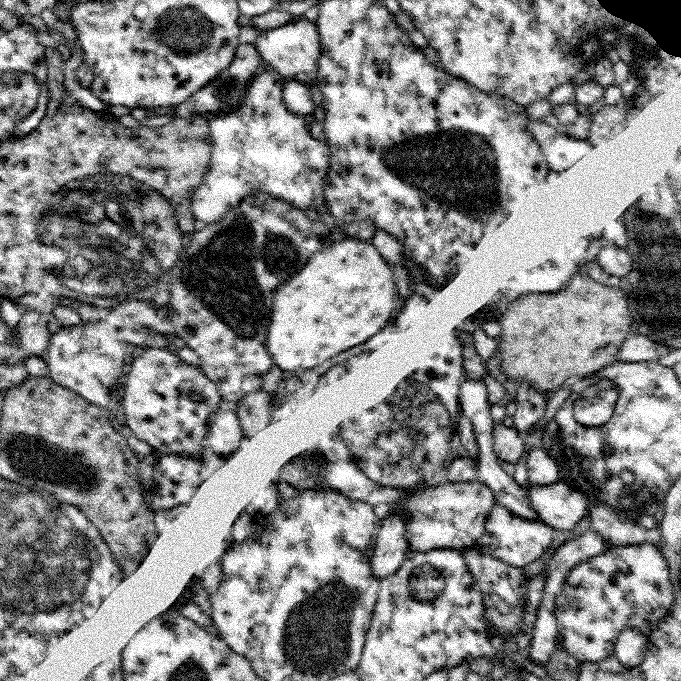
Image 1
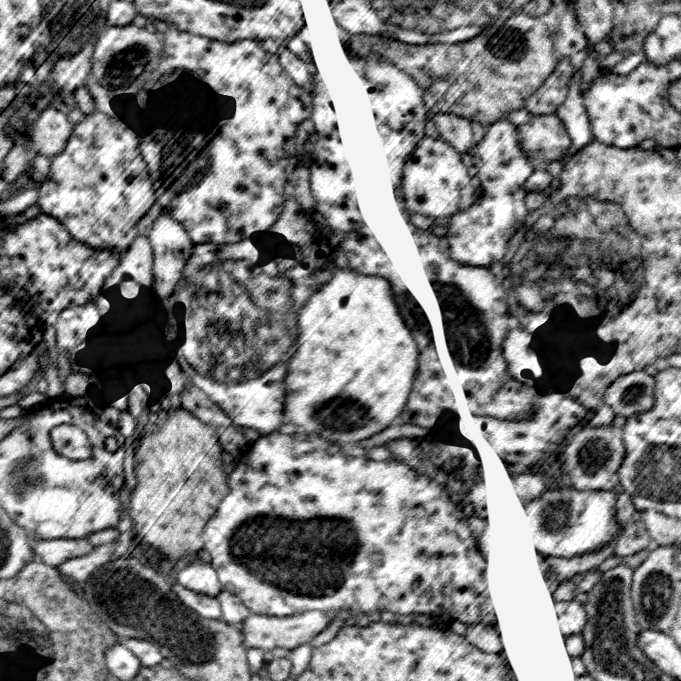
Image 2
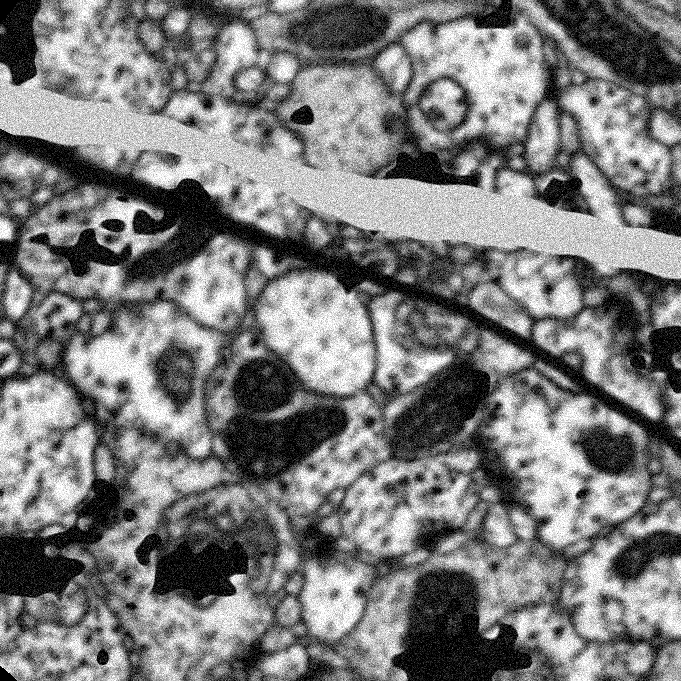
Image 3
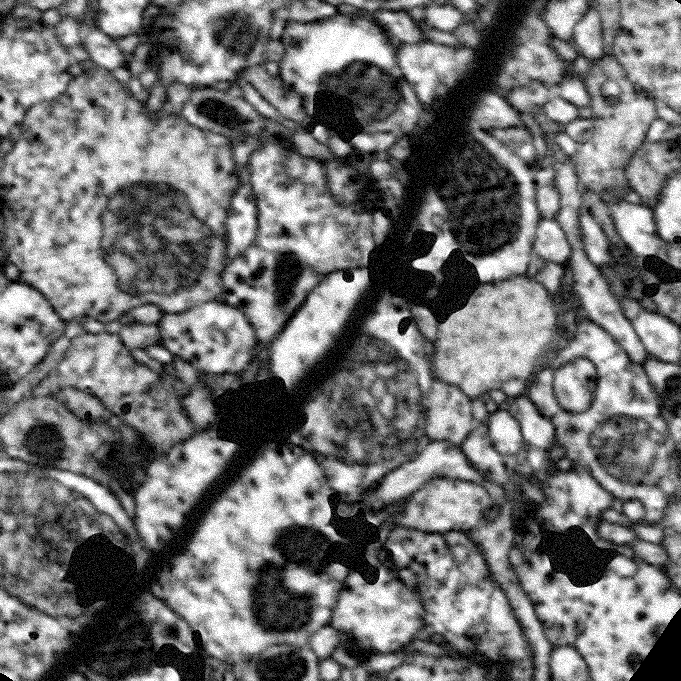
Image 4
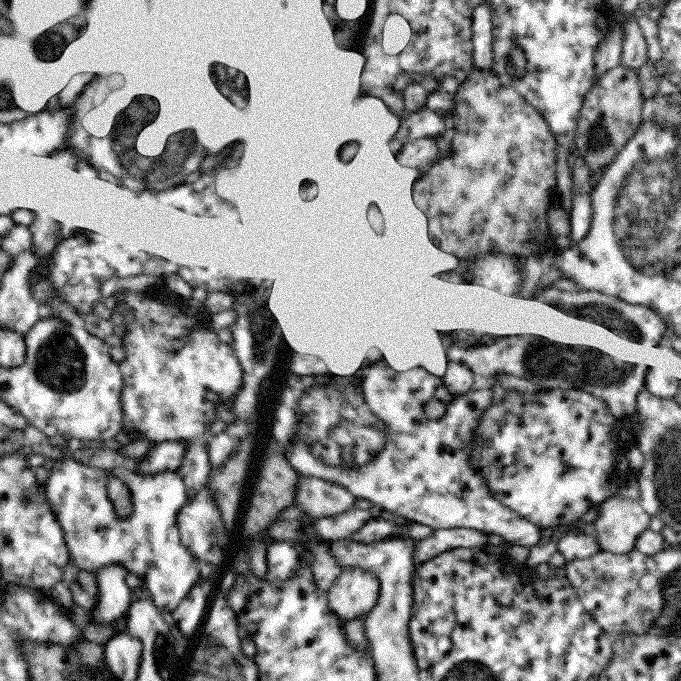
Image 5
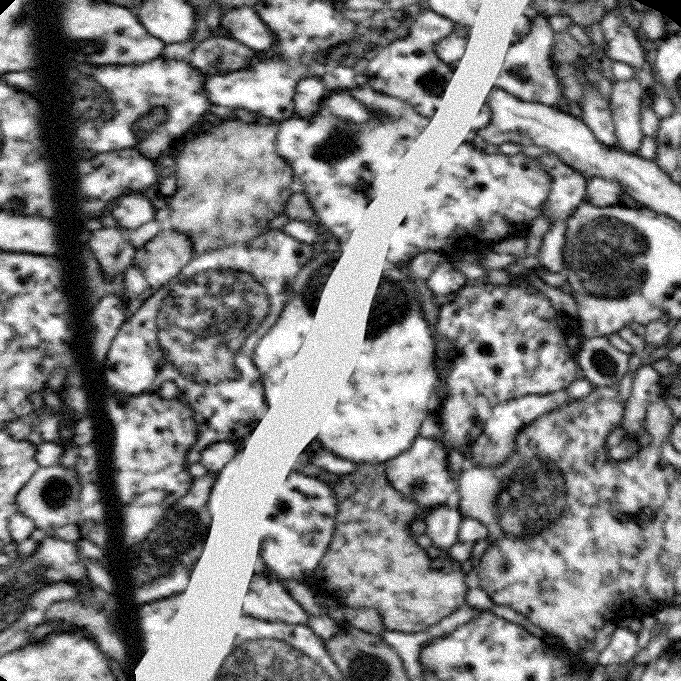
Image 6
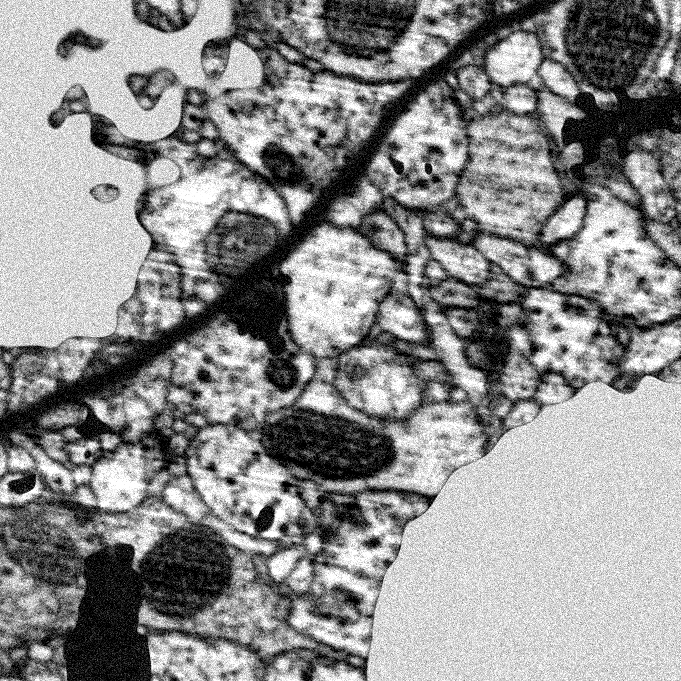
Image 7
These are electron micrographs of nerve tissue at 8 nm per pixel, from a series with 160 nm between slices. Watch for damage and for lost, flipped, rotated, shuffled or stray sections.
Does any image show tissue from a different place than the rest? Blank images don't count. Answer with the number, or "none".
none

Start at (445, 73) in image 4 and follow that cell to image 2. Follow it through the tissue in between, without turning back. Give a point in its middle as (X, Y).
(562, 569)

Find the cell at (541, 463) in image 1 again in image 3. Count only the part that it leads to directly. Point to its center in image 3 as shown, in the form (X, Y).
(517, 188)

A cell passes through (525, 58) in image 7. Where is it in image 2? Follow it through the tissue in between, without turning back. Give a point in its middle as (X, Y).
(268, 632)

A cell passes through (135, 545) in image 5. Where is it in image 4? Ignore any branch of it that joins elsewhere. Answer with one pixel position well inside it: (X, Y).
(635, 224)

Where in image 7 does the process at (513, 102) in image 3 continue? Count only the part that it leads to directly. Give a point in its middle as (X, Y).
(614, 262)

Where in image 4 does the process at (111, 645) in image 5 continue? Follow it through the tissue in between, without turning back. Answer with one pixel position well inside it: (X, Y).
(659, 336)

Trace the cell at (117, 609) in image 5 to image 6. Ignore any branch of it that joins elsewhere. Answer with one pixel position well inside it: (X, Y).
(242, 23)

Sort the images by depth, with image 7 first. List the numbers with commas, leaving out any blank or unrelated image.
7, 3, 1, 2, 4, 6, 5

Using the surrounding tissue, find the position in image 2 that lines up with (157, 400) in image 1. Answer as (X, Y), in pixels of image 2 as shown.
(436, 168)

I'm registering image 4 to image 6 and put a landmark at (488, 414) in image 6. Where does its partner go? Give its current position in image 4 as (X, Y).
(252, 247)

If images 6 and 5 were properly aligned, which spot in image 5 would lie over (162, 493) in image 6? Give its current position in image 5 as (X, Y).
(526, 394)

